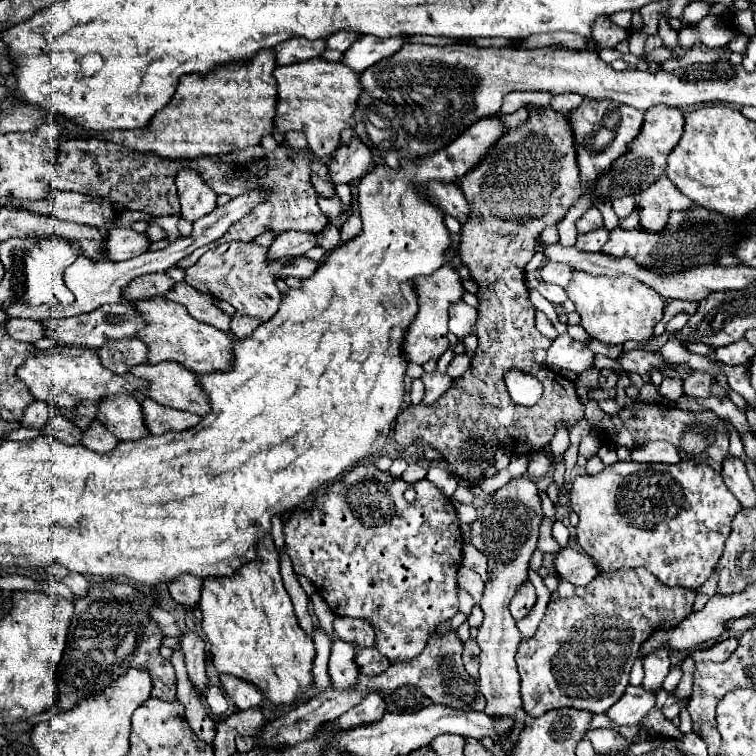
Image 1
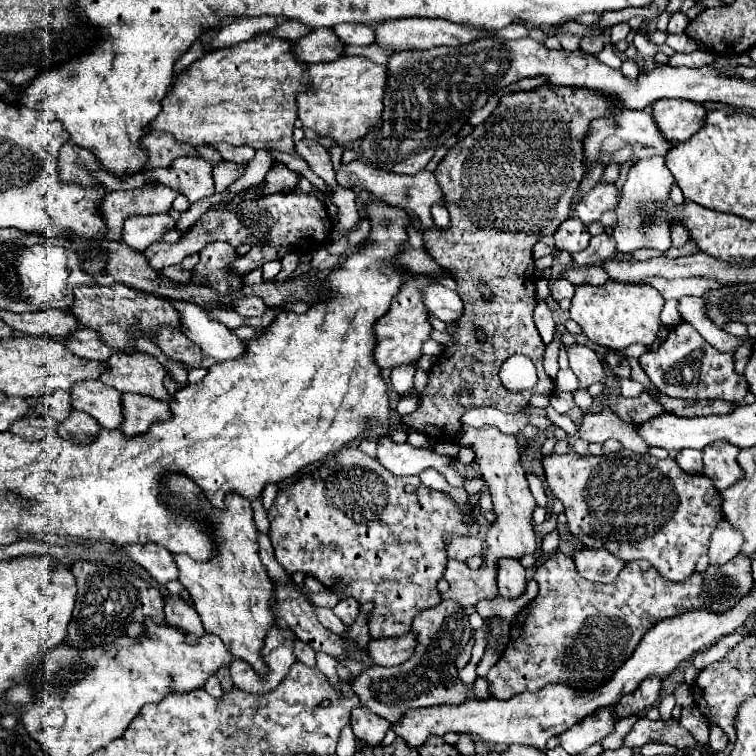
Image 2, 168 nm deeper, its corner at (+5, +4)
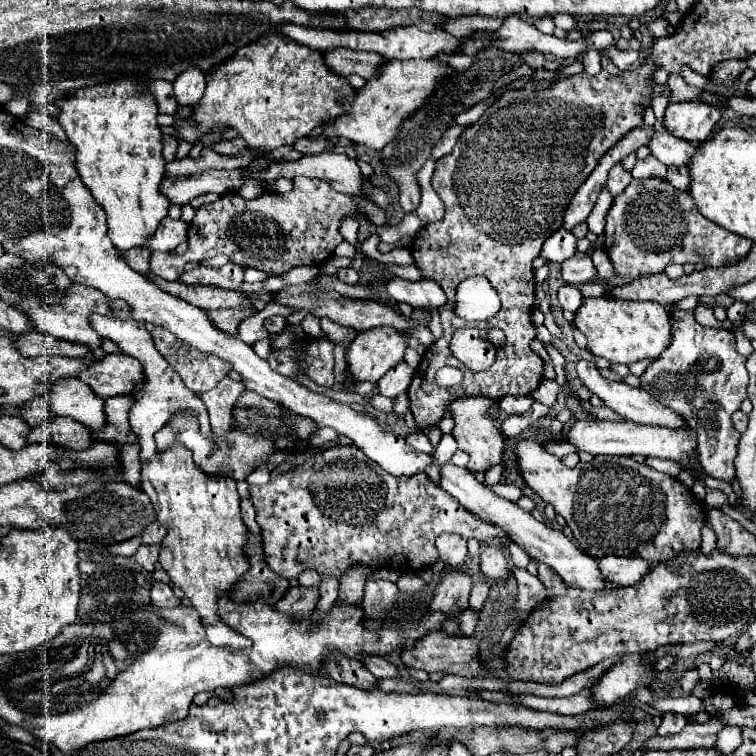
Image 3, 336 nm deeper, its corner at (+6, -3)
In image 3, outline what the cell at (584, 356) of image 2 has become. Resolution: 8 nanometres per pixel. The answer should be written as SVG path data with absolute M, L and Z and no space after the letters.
M579 360L577 366L575 366L575 370L577 370L577 376L583 380L583 384L585 384L593 394L597 394L597 396L605 402L605 406L609 406L611 410L615 410L617 414L621 414L625 420L633 420L635 424L645 424L645 426L673 428L673 430L677 430L677 428L689 428L689 424L685 424L685 420L683 420L681 416L677 416L671 408L667 408L667 406L663 406L661 402L657 402L657 400L655 400L653 396L649 396L643 388L631 388L631 386L627 386L627 384L623 384L623 382L605 380L605 378L599 374L599 370L597 370L597 366L595 366L593 362L589 362L589 360Z

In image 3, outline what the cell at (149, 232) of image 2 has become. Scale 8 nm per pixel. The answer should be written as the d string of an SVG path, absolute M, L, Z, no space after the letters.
M165 218L157 228L153 240L149 240L149 250L173 252L181 242L187 242L187 230L189 230L187 222Z

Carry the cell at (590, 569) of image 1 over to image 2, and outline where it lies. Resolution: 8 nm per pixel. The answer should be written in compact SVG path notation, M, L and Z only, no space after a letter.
M582 547L572 553L572 559L576 563L578 575L586 581L600 581L600 583L612 583L620 569L626 565L626 561L620 561L606 549L590 549Z

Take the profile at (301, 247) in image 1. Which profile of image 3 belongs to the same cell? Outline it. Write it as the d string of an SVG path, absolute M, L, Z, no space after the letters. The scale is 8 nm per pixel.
M233 262L221 268L209 268L201 264L199 268L183 272L179 280L183 284L209 284L209 286L217 286L225 290L239 290L243 284L243 274L245 274L245 268Z

